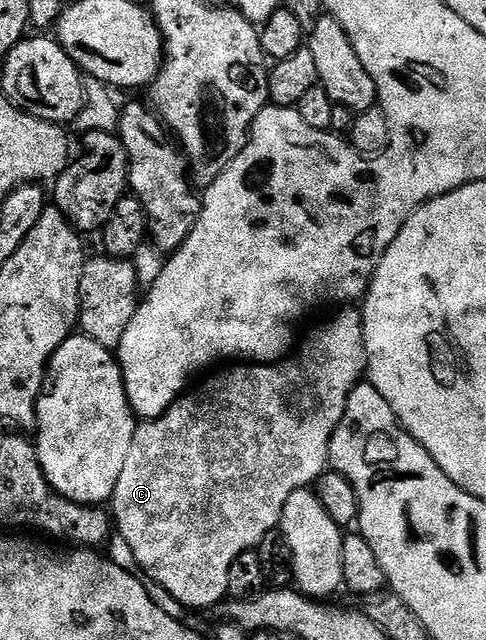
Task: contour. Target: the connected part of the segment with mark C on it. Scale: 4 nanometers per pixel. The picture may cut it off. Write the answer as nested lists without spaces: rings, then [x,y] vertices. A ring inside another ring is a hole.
[[[341,307],[330,321],[322,323],[305,337],[305,342],[296,346],[292,355],[272,365],[256,363],[233,363],[228,367],[218,368],[218,373],[210,372],[205,382],[196,389],[190,388],[181,394],[173,406],[153,421],[141,421],[131,439],[131,451],[127,451],[127,460],[123,463],[123,472],[119,474],[119,483],[115,483],[115,491],[111,498],[111,517],[115,522],[116,532],[127,544],[137,560],[138,570],[156,588],[167,591],[186,610],[209,609],[221,604],[227,597],[227,571],[231,571],[231,563],[239,559],[239,555],[256,550],[268,533],[278,528],[277,520],[281,517],[280,533],[285,537],[287,547],[293,560],[292,584],[310,599],[329,599],[333,592],[343,585],[343,529],[342,526],[327,515],[323,503],[319,503],[316,492],[312,488],[301,489],[304,485],[312,486],[329,465],[329,444],[335,435],[335,427],[343,419],[343,411],[347,411],[347,399],[351,391],[362,380],[366,372],[365,364],[365,327],[361,323],[361,309],[357,307]]]

